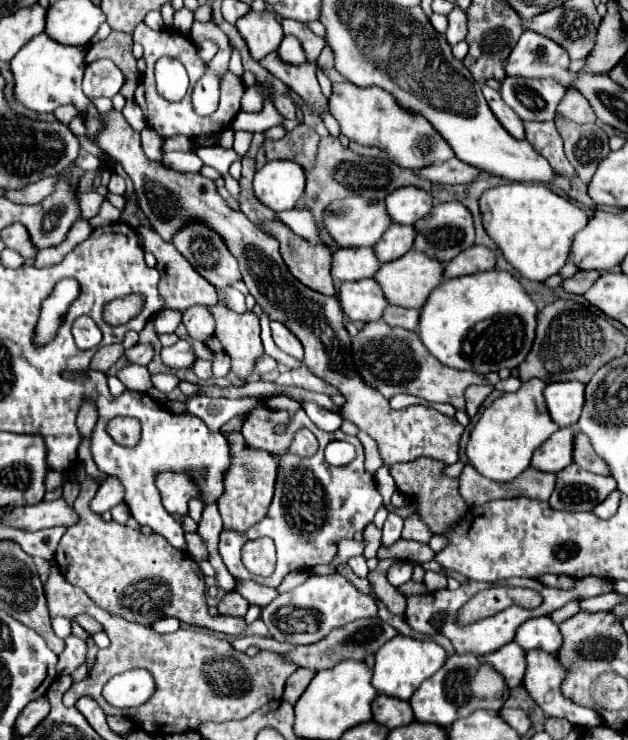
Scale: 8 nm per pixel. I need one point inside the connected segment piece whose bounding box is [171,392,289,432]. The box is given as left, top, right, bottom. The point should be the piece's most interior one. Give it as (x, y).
(214, 412)

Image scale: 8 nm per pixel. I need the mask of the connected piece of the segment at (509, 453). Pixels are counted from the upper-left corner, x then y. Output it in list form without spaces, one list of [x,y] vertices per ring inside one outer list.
[[[529,380],[517,392],[503,394],[491,406],[485,408],[477,426],[471,432],[467,444],[467,458],[479,470],[479,474],[495,482],[511,482],[531,464],[533,452],[553,434],[559,426],[551,420],[545,396],[543,380]]]

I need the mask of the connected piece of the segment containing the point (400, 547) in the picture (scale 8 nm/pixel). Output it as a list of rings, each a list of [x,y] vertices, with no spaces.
[[[399,539],[390,547],[383,545],[377,551],[378,559],[400,558],[413,560],[416,562],[429,562],[434,559],[435,552],[431,550],[428,544],[423,544],[413,540]]]

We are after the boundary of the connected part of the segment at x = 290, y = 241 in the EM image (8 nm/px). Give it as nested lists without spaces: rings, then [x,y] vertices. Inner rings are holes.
[[[277,222],[271,228],[261,228],[261,230],[269,230],[269,236],[273,236],[275,240],[279,240],[281,244],[281,256],[289,268],[289,272],[305,286],[309,286],[315,292],[333,296],[335,294],[335,284],[333,284],[333,276],[331,276],[331,250],[327,246],[311,246],[307,240],[299,238],[297,234],[293,234],[285,224]]]

